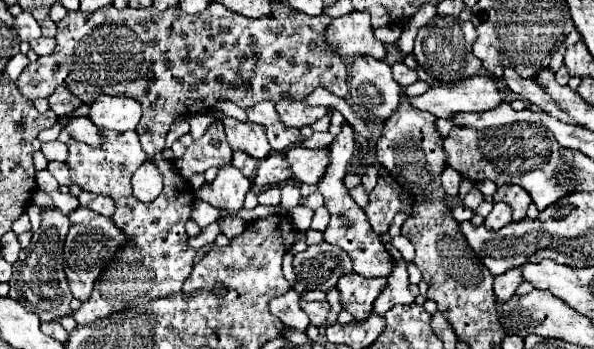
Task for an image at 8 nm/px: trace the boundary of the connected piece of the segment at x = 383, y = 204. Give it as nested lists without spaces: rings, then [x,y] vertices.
[[[380,177],[376,187],[370,193],[370,205],[364,209],[368,215],[368,221],[372,229],[380,235],[386,233],[392,217],[404,207],[402,197],[392,189],[392,185],[386,181],[386,177]]]

